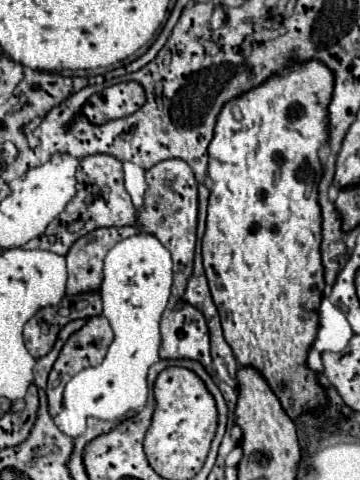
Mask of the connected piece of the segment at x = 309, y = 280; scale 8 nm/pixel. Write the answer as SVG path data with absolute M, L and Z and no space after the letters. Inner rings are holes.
M291 60L287 64L287 68L269 76L263 84L247 90L245 94L229 100L221 108L217 122L215 122L213 140L207 146L207 154L209 154L207 176L211 182L211 192L209 192L209 206L207 206L207 228L205 228L205 236L203 236L203 266L205 266L205 276L209 280L209 288L213 294L213 302L221 314L225 340L229 342L237 362L241 366L253 366L261 372L261 376L269 382L271 390L275 392L281 406L285 408L285 412L291 418L299 416L305 408L321 408L327 404L323 388L319 386L315 374L307 368L307 354L317 336L317 328L319 328L317 310L319 310L319 302L321 302L323 288L325 288L325 276L323 276L325 272L323 272L321 250L319 250L321 248L321 206L319 206L319 194L317 194L317 184L319 184L319 178L323 176L323 164L321 164L317 152L321 146L325 146L329 142L327 124L329 124L329 104L331 104L331 96L333 96L333 84L335 84L333 72L323 62Z

